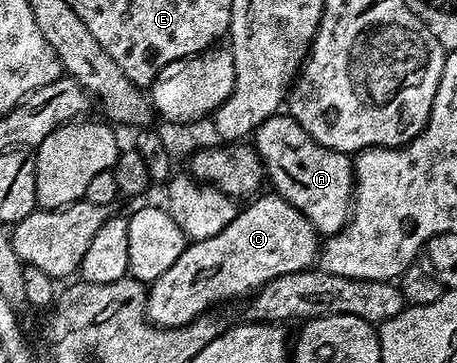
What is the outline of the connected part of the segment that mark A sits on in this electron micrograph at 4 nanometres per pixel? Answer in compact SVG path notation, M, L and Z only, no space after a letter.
M278 111L268 117L262 125L252 134L251 144L257 150L264 176L271 184L272 192L278 193L291 207L298 209L317 228L318 234L332 235L338 233L345 226L351 216L351 206L355 201L355 178L353 175L353 157L347 153L340 153L334 149L323 147L294 117Z

